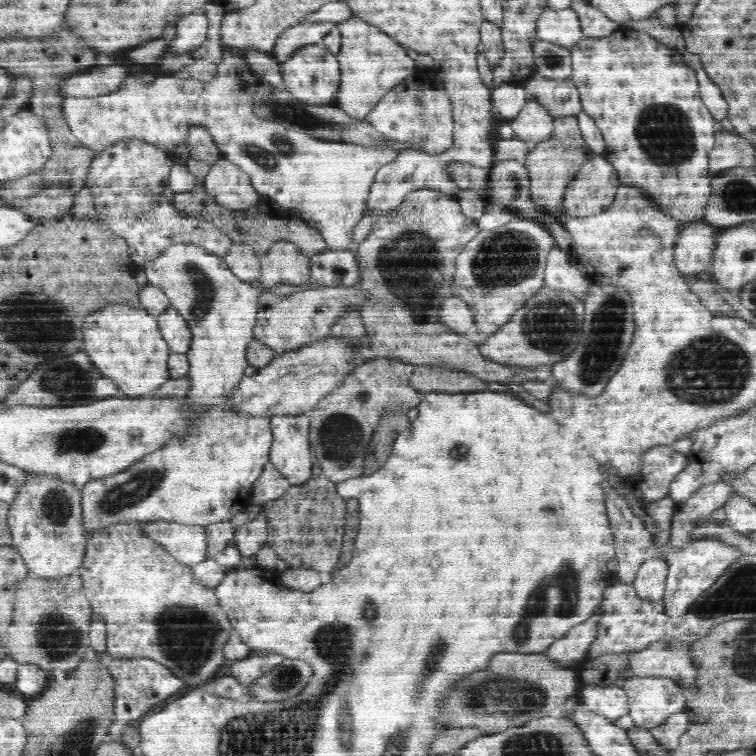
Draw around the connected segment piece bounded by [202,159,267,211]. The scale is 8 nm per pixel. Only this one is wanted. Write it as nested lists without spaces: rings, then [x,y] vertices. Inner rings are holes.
[[[222,159],[211,166],[209,173],[205,176],[202,192],[212,197],[212,201],[217,205],[231,208],[233,211],[245,211],[246,209],[254,208],[261,205],[267,198],[252,186],[248,175],[244,174],[240,168],[229,163],[226,159]]]

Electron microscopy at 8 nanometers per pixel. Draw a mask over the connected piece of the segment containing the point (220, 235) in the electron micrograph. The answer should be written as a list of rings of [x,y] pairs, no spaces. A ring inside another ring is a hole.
[[[140,140],[113,144],[107,151],[95,154],[92,161],[87,186],[94,197],[95,207],[103,224],[127,240],[129,256],[135,267],[142,268],[146,261],[153,260],[161,249],[172,244],[193,243],[224,258],[234,245],[233,240],[214,222],[182,214],[162,195],[173,163],[168,154]]]

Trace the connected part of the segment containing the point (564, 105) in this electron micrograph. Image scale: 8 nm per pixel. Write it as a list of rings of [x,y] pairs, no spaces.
[[[534,74],[523,85],[528,94],[533,94],[554,117],[577,115],[583,111],[579,90],[570,78],[546,78]]]

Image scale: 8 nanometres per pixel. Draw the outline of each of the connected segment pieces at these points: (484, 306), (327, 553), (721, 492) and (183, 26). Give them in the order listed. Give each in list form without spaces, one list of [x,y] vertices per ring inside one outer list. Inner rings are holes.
[[[516,218],[496,230],[479,231],[476,238],[468,240],[464,244],[456,258],[456,270],[453,272],[453,282],[449,286],[449,292],[452,292],[452,296],[460,298],[466,308],[470,308],[474,326],[472,331],[480,334],[479,344],[498,332],[503,324],[508,323],[508,320],[511,320],[512,316],[520,311],[520,308],[524,308],[526,300],[532,298],[540,290],[540,284],[544,278],[542,272],[544,272],[544,264],[546,264],[546,254],[550,248],[548,244],[556,244],[550,232],[542,230],[542,226],[536,222],[522,220],[522,218]]]
[[[322,474],[302,486],[291,486],[282,498],[269,500],[262,507],[267,516],[267,544],[289,567],[313,568],[327,576],[339,566],[349,504],[340,496],[338,483]]]
[[[732,482],[707,484],[699,488],[688,500],[676,505],[671,527],[671,545],[681,548],[688,542],[688,532],[696,518],[710,517],[711,512],[722,508],[737,490]]]
[[[196,8],[194,12],[186,14],[184,18],[180,17],[178,38],[170,50],[186,52],[186,50],[196,49],[196,46],[200,46],[200,42],[206,38],[206,28],[208,28],[208,16],[202,8]]]

